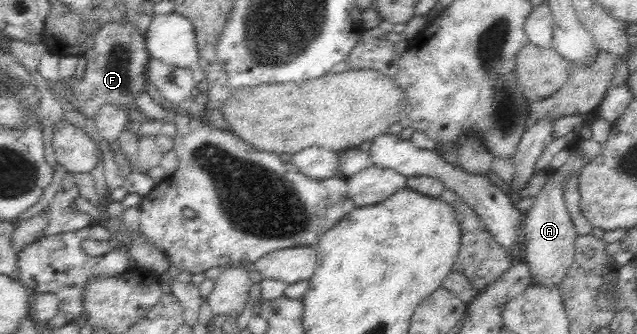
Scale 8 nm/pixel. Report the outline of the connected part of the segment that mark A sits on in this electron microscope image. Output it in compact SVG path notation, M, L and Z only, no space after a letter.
M570 158L557 170L550 170L547 183L524 215L525 240L522 263L528 265L531 284L539 284L542 288L554 288L566 278L568 268L572 266L578 235L564 203L563 180L568 173L579 171L582 166L584 163L578 158Z

